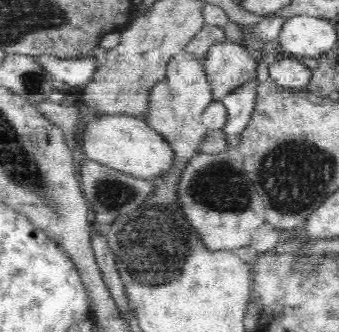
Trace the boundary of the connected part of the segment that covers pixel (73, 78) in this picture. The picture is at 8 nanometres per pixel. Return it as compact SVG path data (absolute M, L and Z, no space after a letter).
M52 54L38 56L43 68L54 79L62 81L67 87L82 88L95 74L99 65L91 59L59 58Z

